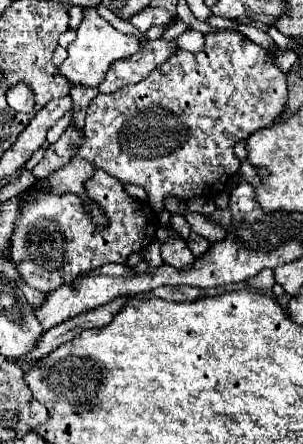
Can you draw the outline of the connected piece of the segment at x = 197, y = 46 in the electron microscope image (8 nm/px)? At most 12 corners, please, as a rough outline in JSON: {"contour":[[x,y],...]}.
{"contour":[[184,31],[176,45],[192,53],[202,51],[204,35],[200,31]]}

